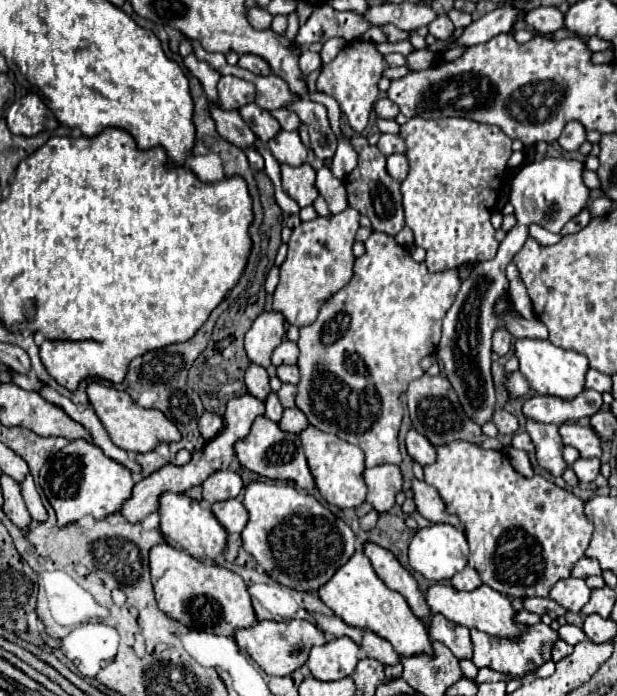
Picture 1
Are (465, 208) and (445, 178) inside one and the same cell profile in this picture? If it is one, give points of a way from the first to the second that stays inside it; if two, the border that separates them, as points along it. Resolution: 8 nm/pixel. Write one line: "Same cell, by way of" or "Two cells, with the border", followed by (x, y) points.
Same cell, by way of (459, 206)

